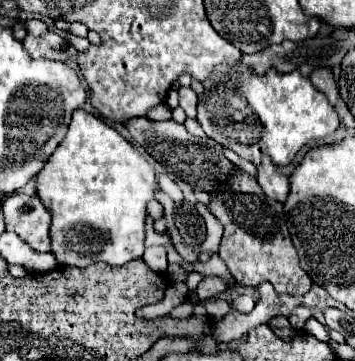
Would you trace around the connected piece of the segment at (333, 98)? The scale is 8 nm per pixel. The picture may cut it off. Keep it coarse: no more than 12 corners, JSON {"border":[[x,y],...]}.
{"border":[[318,69],[310,77],[312,85],[338,103],[338,89],[328,69]]}

